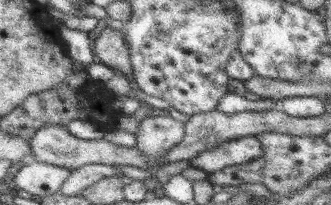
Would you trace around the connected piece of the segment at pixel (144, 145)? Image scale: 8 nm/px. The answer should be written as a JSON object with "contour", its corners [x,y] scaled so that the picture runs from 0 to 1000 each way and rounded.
{"contour":[[[498,561],[438,571],[417,600],[405,659],[414,693],[405,722],[426,756],[474,780],[550,683],[556,615]]]}

